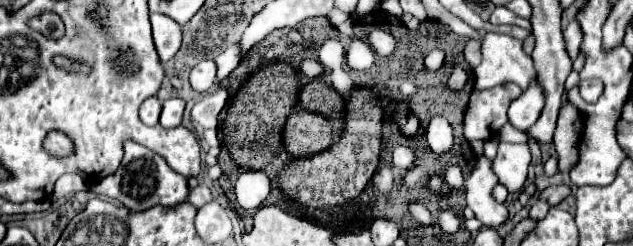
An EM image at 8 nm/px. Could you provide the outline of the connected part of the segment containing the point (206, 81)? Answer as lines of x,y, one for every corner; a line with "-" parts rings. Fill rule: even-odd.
214,59
200,61
190,73
190,83
200,93
210,91
212,85
216,83
216,63
214,63

